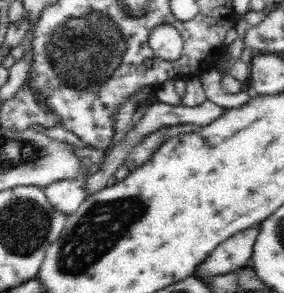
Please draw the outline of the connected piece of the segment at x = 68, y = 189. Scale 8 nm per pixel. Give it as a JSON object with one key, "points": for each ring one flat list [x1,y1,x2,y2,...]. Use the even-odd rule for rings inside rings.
{"points":[[64,178,64,180,56,180,56,182,42,187,42,190,50,201,50,205,66,216,70,216,74,211,77,211,86,197,90,195,90,192,86,192,84,188,84,182,80,179]]}

